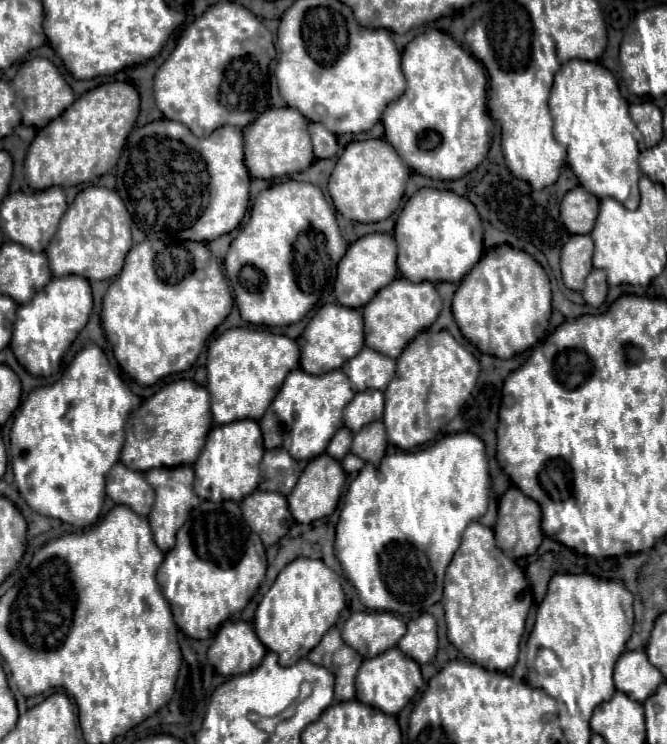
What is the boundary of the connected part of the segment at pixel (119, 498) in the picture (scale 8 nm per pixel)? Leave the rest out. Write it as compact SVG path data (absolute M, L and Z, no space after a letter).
M116 463L106 481L106 495L118 503L130 507L134 513L146 517L154 505L154 489L146 483L144 473L132 471L122 463Z

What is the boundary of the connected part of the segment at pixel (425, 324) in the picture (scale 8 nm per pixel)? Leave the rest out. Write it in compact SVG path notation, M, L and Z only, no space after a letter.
M398 277L394 283L378 291L366 307L362 307L366 345L374 347L374 351L382 351L382 355L390 355L390 359L396 359L414 335L428 329L436 321L440 309L442 299L434 283L410 283L408 279Z

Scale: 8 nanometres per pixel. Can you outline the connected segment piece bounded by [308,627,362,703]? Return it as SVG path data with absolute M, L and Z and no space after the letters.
M332 627L318 647L314 647L308 655L308 661L326 667L336 677L334 701L350 701L354 699L354 677L362 663L362 657L342 641L340 629Z

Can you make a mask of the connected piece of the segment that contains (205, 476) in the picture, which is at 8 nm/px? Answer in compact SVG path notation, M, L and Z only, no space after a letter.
M240 419L228 425L216 425L208 441L194 463L194 491L200 499L222 503L222 501L242 501L246 495L254 493L260 481L260 461L264 455L262 433L256 421Z

